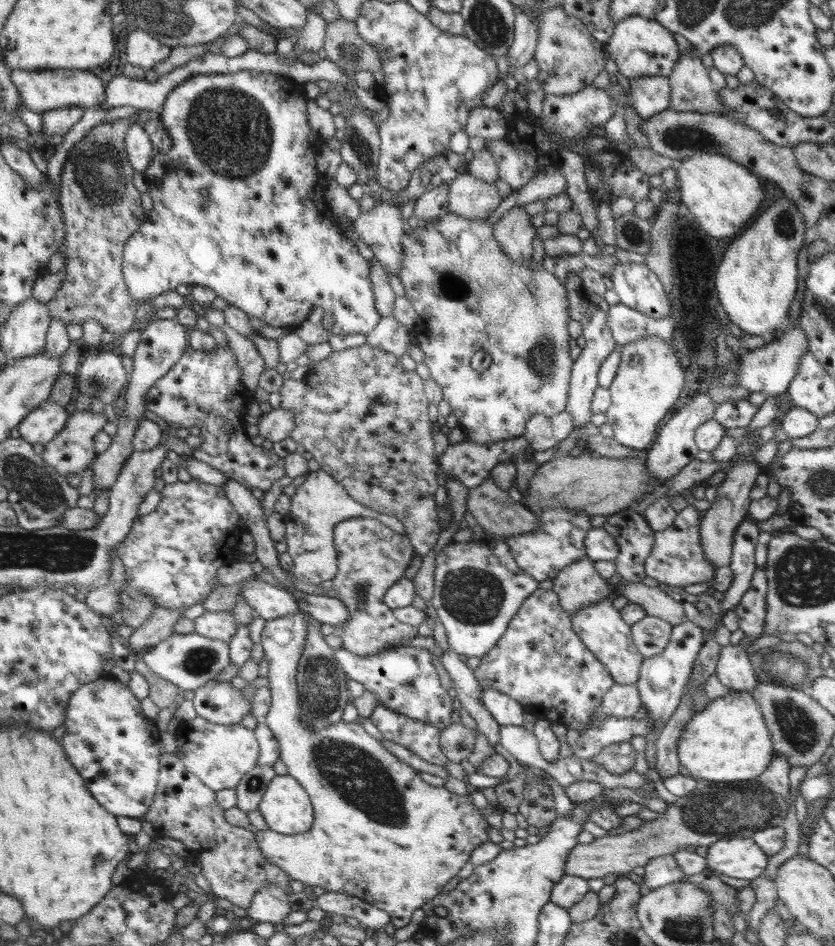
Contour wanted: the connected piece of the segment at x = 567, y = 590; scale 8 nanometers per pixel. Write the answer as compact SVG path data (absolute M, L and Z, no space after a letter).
M586 554L578 562L562 568L553 579L553 583L554 587L551 590L558 596L560 607L568 613L569 617L572 617L576 611L582 611L582 609L608 599L610 596L607 580L598 575L594 569L594 562Z

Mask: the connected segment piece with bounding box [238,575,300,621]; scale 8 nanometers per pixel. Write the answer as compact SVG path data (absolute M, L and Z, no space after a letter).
M258 575L246 580L246 585L241 587L238 597L244 598L255 614L265 621L300 612L296 600L286 590L259 580Z

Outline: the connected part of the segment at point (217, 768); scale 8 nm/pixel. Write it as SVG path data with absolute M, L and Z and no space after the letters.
M196 716L194 720L179 721L175 738L175 753L182 759L182 764L213 791L235 789L246 772L258 764L259 744L256 735L241 723L214 724Z

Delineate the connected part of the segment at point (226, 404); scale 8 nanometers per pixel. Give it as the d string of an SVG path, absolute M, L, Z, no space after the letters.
M229 342L228 345L217 345L211 351L194 350L189 346L179 359L166 376L159 378L148 389L145 408L162 417L173 430L198 426L203 442L198 447L192 447L191 456L237 480L250 490L258 488L264 493L268 492L272 484L286 474L285 460L276 455L272 449L267 450L254 445L246 433L244 414L247 405L255 401L255 397L253 392L244 386L240 366L236 364L236 357Z

